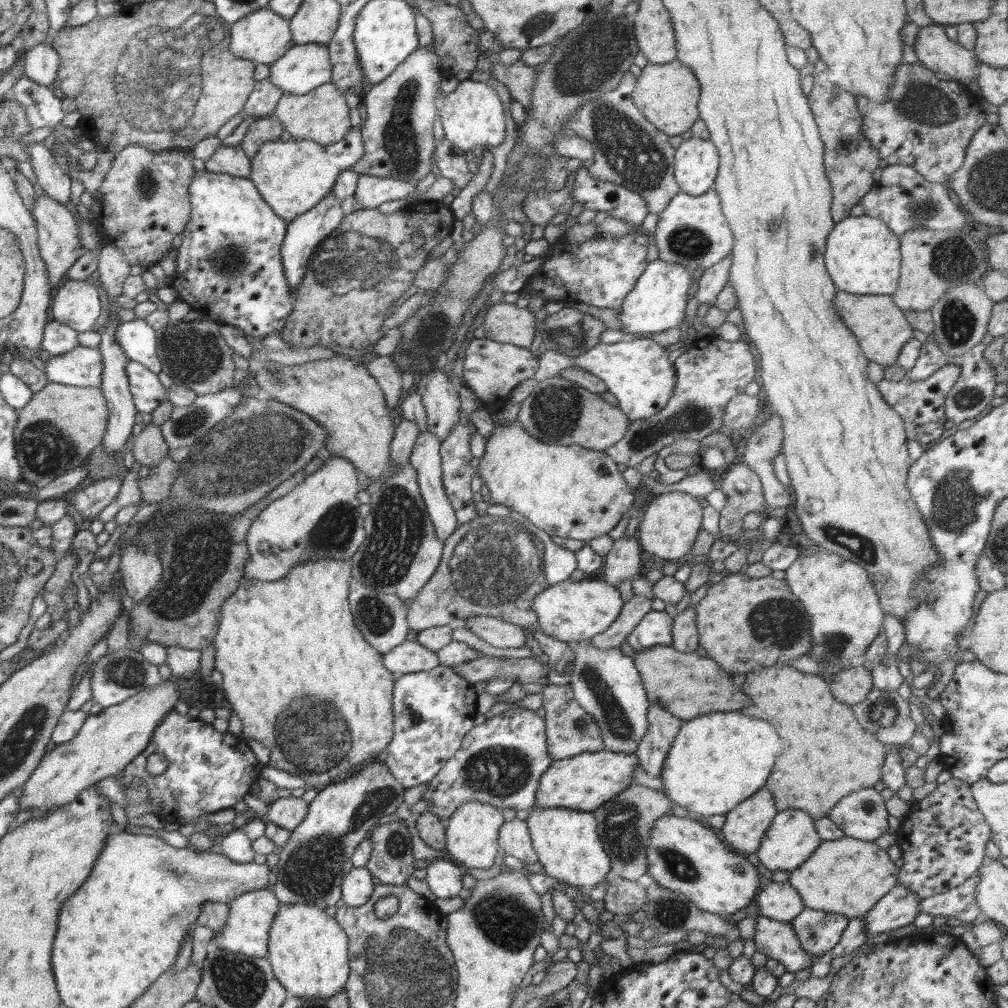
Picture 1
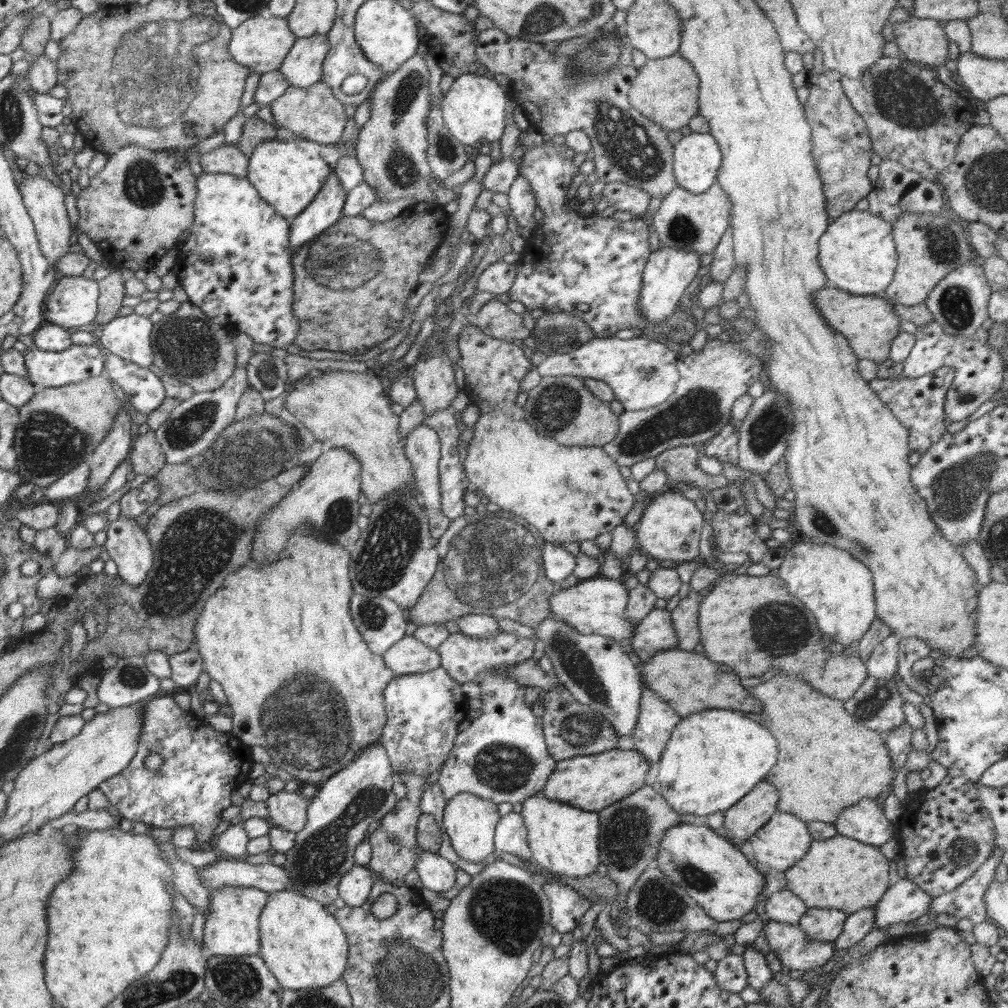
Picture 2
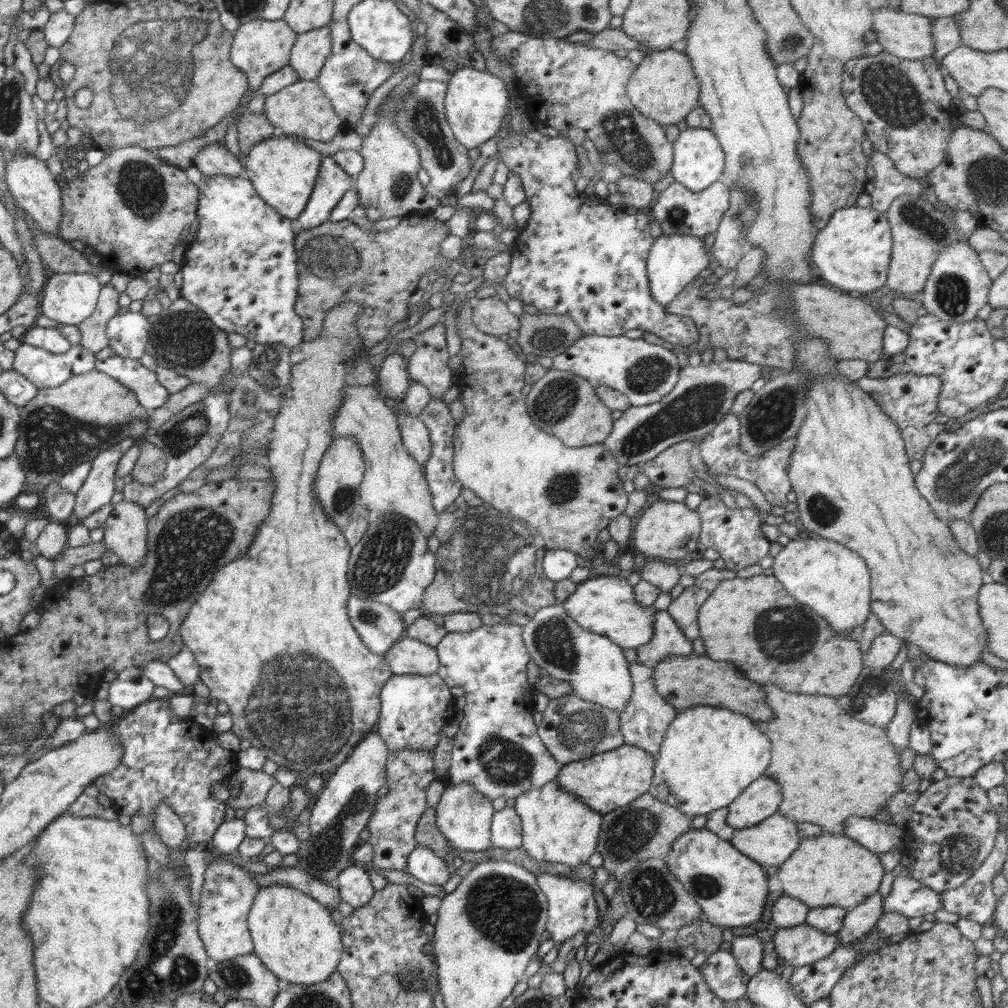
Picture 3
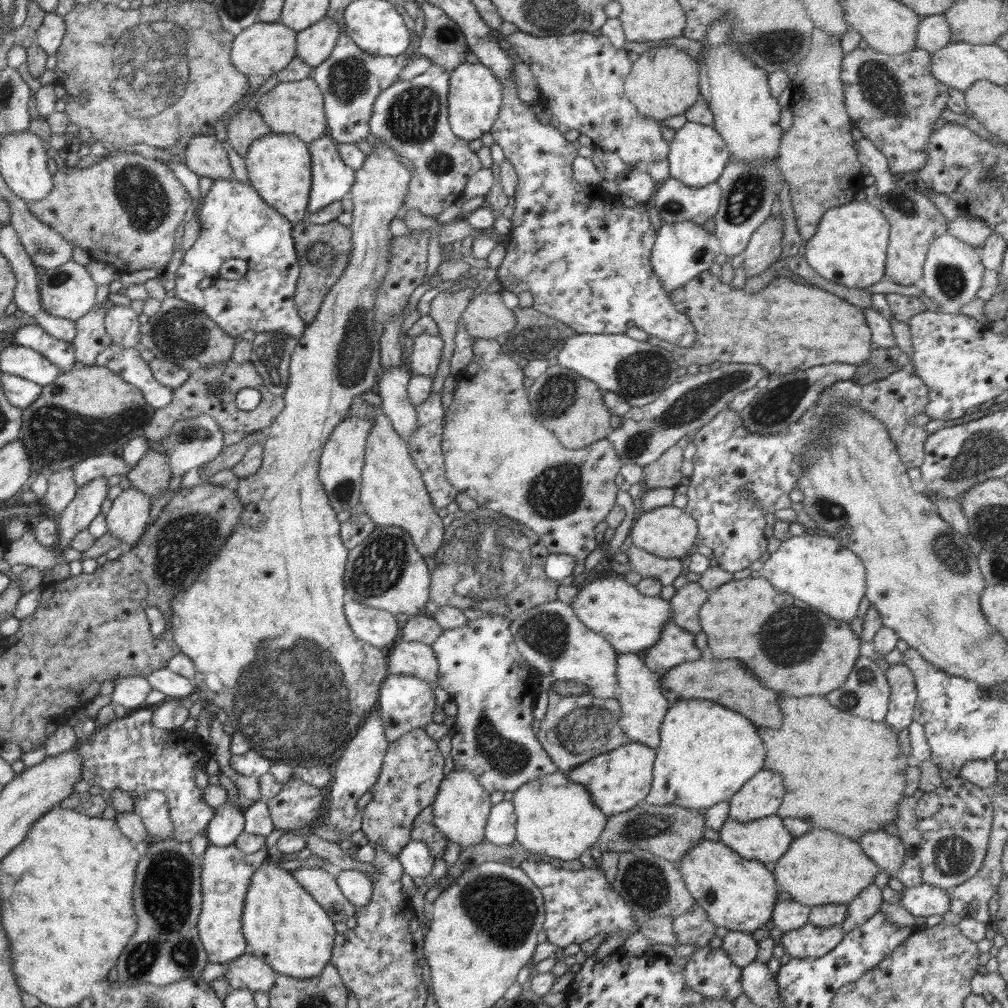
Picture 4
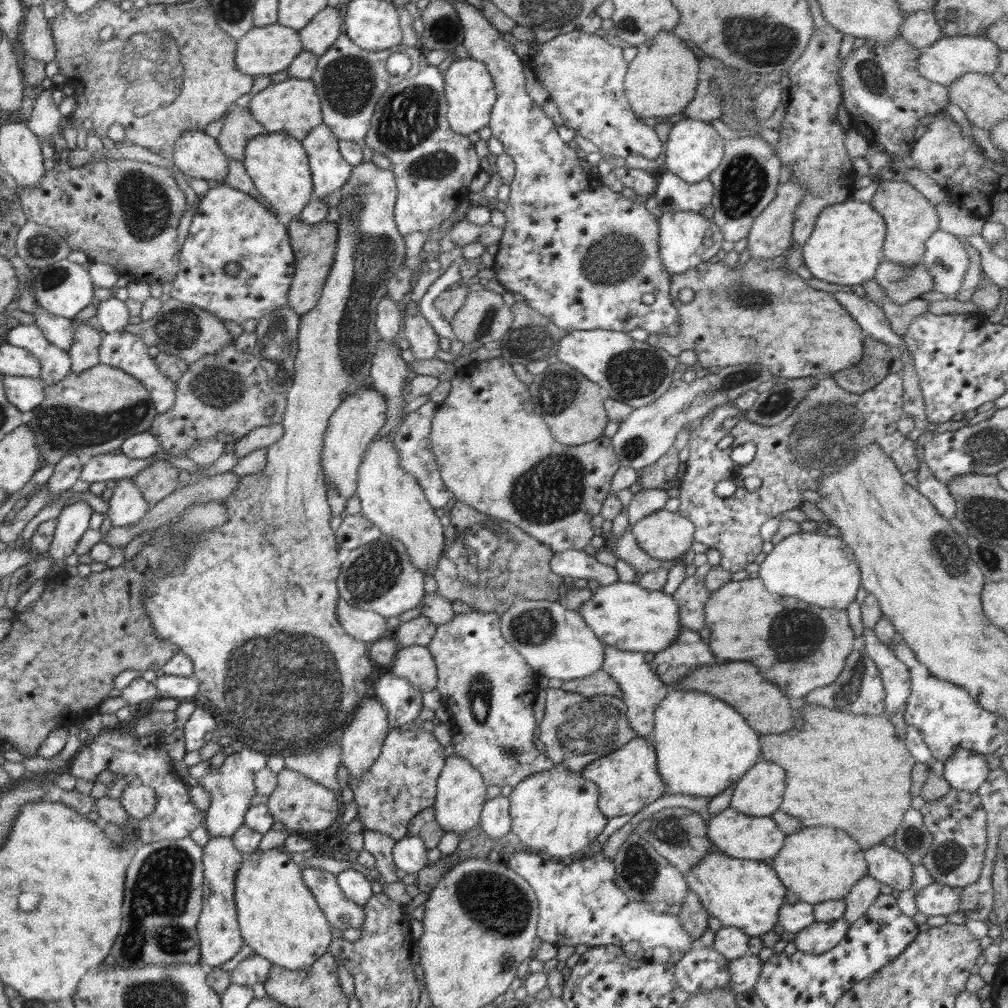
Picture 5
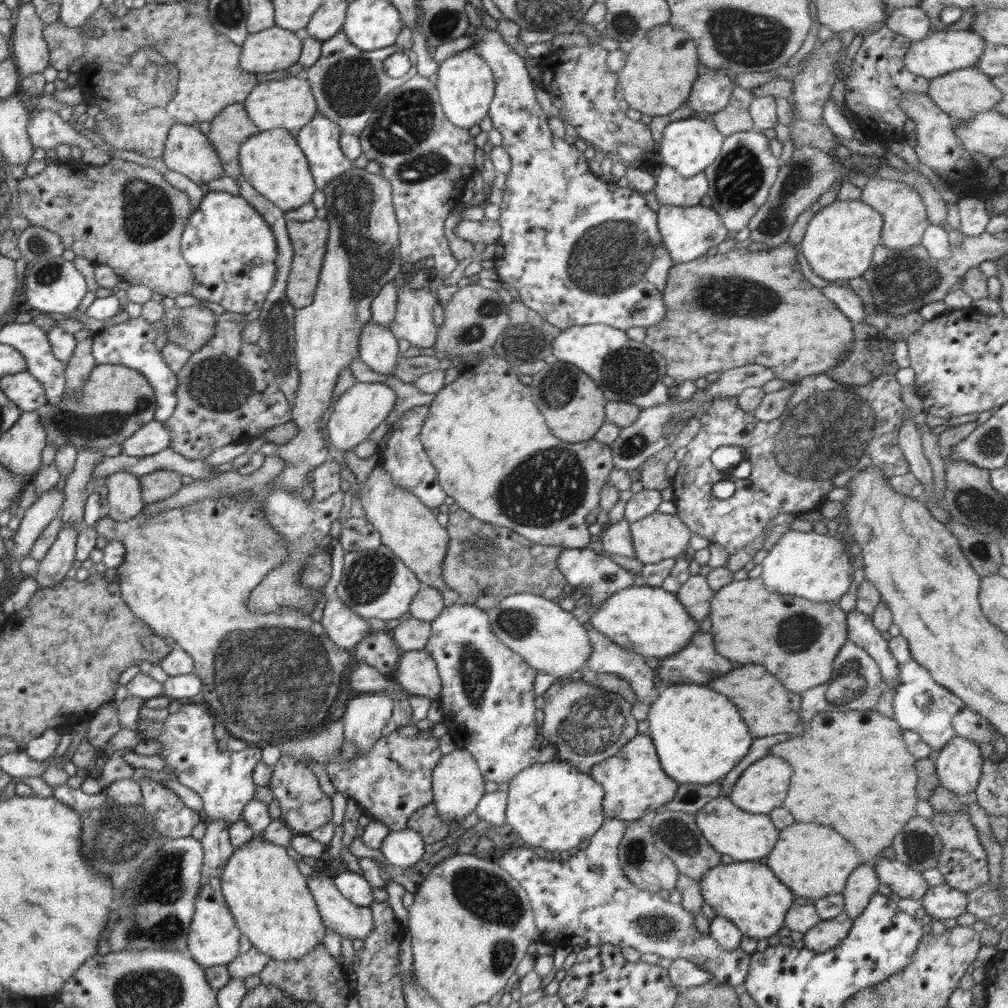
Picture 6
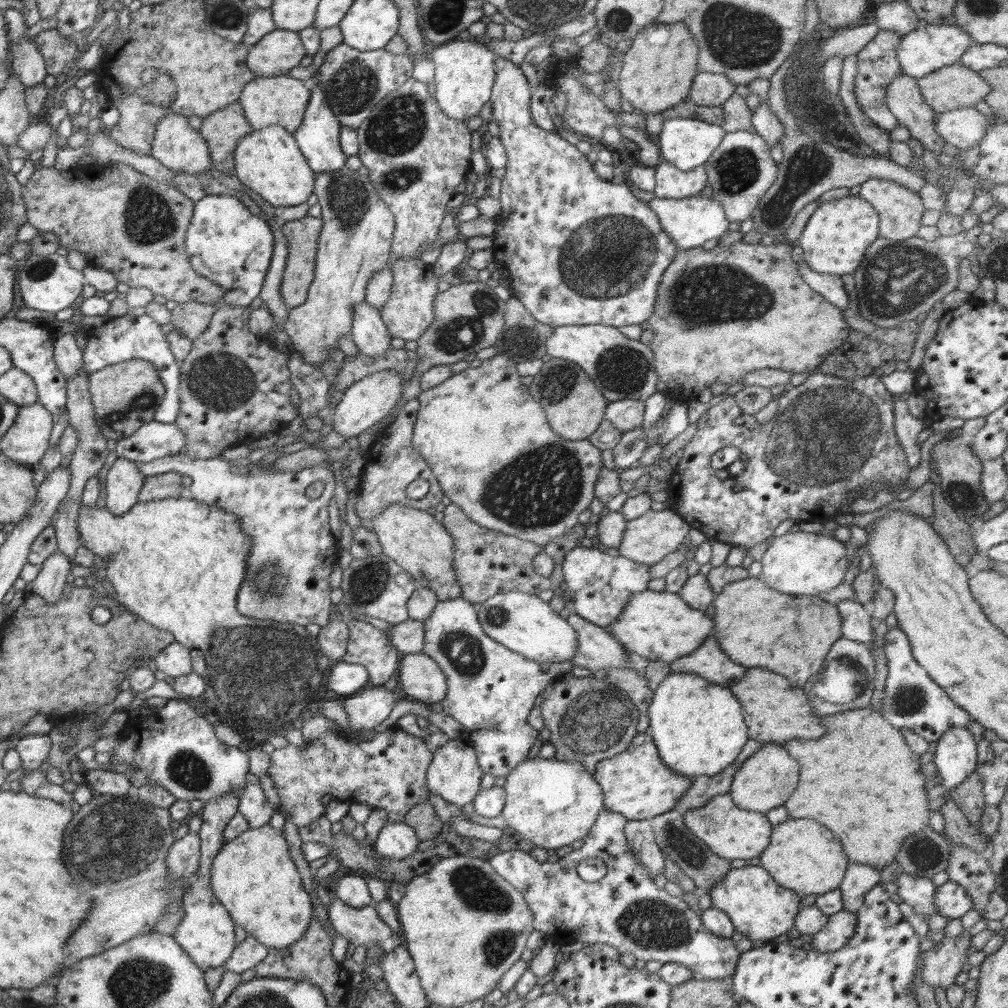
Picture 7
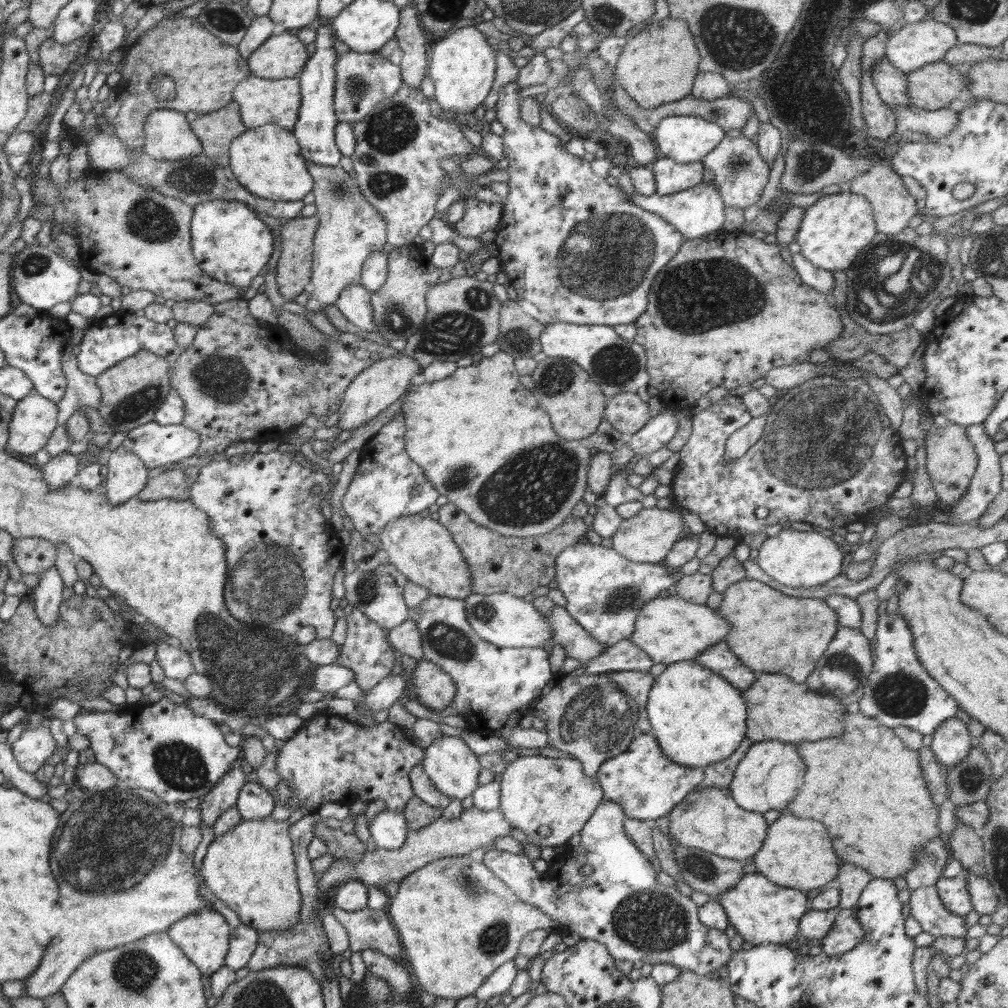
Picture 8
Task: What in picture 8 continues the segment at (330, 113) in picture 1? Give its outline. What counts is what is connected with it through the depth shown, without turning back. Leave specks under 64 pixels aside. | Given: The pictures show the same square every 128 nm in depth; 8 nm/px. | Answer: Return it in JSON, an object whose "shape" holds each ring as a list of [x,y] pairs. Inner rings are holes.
{"shape":[[[250,74],[234,88],[232,98],[238,103],[240,117],[246,129],[254,129],[264,124],[277,124],[293,131],[301,106],[301,86],[298,77],[285,79],[264,79]]]}

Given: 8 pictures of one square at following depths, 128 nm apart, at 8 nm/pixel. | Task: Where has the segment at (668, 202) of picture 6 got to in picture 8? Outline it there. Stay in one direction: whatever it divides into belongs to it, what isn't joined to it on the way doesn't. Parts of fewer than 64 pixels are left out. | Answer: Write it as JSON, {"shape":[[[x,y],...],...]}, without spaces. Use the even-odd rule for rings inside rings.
{"shape":[[[670,158],[656,160],[650,166],[655,177],[656,193],[661,196],[683,192],[703,182],[701,163],[678,164]]]}

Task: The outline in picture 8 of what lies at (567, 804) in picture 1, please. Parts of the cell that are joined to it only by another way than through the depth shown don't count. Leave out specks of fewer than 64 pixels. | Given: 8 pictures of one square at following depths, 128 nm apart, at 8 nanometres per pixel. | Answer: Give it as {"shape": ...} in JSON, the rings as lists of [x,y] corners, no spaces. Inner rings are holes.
{"shape":[[[639,732],[625,752],[602,763],[594,778],[603,790],[603,800],[620,804],[625,816],[656,821],[672,812],[690,791],[696,790],[704,779],[704,771],[705,768],[686,768],[666,759],[654,736]]]}

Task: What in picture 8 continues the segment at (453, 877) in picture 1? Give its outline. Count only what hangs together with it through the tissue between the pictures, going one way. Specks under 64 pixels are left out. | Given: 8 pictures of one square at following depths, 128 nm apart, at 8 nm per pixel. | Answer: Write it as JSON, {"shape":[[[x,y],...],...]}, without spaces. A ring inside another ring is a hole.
{"shape":[[[392,810],[380,811],[368,822],[371,839],[376,842],[377,848],[384,850],[398,850],[406,844],[406,834],[410,831],[406,826],[403,813]]]}

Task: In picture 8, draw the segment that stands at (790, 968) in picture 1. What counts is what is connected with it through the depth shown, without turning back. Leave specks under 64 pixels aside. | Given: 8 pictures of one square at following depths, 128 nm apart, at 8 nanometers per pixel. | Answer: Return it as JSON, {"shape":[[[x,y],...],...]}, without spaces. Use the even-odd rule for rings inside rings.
{"shape":[[[840,909],[820,946],[828,956],[841,955],[864,941],[866,932],[852,909]]]}

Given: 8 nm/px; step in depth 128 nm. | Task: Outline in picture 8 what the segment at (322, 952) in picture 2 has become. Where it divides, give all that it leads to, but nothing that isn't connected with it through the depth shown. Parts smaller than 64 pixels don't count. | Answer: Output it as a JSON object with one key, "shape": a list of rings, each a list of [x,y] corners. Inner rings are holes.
{"shape":[[[272,816],[243,819],[234,830],[213,839],[202,861],[200,874],[208,888],[238,914],[242,923],[257,932],[284,932],[300,921],[302,894],[289,826],[287,820],[276,822]]]}

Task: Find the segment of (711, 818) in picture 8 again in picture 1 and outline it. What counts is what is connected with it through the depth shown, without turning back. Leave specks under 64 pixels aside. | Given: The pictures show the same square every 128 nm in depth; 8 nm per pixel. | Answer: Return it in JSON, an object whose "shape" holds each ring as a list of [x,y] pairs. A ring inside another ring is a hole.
{"shape":[[[791,808],[785,811],[778,811],[770,828],[766,830],[762,844],[758,848],[760,862],[771,871],[791,871],[806,862],[812,852],[822,844],[822,838],[816,831],[814,817],[806,811]]]}

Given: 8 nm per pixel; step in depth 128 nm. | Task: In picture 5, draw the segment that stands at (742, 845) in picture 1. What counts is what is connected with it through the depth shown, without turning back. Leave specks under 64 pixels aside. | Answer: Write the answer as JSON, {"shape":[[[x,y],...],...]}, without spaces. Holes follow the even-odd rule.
{"shape":[[[759,760],[737,782],[729,806],[746,816],[770,817],[780,808],[786,785],[782,766]]]}

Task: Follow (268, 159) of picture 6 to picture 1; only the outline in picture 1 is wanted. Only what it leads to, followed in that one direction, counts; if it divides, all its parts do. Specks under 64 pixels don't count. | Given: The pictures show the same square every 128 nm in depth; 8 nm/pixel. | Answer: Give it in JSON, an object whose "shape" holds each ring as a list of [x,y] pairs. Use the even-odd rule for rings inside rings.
{"shape":[[[358,124],[346,134],[343,140],[330,145],[320,145],[312,140],[293,138],[288,142],[281,140],[266,142],[251,159],[251,176],[249,180],[256,185],[260,197],[268,204],[268,207],[279,218],[289,223],[298,216],[309,212],[328,194],[331,194],[332,187],[338,176],[363,158],[364,148],[361,138],[361,126],[362,124]]]}

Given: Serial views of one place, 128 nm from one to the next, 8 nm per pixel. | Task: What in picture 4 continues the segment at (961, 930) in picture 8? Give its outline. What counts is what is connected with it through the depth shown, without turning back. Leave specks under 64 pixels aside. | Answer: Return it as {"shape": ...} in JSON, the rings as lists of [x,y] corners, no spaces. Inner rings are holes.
{"shape":[[[882,828],[876,831],[864,831],[860,835],[860,840],[856,841],[862,847],[862,851],[878,865],[880,872],[884,868],[890,877],[897,876],[904,862],[905,853],[900,837],[886,833]]]}

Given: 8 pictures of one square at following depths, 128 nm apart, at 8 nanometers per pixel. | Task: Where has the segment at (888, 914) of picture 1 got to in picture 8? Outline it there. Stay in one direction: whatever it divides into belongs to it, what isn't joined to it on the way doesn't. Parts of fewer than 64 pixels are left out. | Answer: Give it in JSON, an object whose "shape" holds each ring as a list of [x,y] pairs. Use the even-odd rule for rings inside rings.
{"shape":[[[963,875],[953,878],[942,876],[935,885],[944,906],[956,916],[966,917],[966,914],[973,909],[965,881]]]}

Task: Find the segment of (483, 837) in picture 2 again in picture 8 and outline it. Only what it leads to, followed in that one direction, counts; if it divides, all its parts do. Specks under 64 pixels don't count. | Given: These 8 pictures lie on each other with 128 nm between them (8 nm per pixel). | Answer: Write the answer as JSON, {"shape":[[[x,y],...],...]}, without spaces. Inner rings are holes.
{"shape":[[[444,735],[425,750],[426,757],[422,762],[422,770],[442,794],[451,800],[464,800],[470,796],[478,786],[478,774],[481,766],[476,754],[470,750],[466,742],[457,736]]]}

